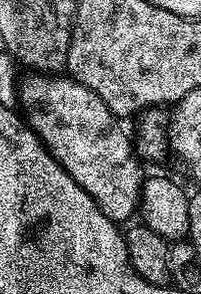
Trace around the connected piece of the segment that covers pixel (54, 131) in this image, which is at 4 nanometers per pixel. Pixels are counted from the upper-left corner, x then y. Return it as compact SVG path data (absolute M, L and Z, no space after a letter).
M64 74L26 75L29 76L25 80L22 78L17 88L25 122L41 138L41 143L53 154L55 161L59 161L73 180L97 201L103 217L118 225L128 224L139 211L143 163L130 136L128 139L124 129L117 124L120 123L118 116L113 115L101 98L91 93L91 89Z

